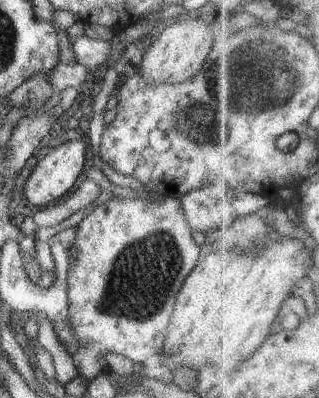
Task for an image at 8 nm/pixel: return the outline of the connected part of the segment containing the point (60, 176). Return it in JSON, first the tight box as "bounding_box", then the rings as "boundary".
{"bounding_box":[23,141,87,208],"boundary":[[[70,141],[53,148],[53,151],[35,166],[33,173],[26,181],[23,196],[31,205],[46,208],[55,200],[61,200],[77,184],[77,178],[85,168],[85,160],[87,160],[87,146],[83,141]]]}

